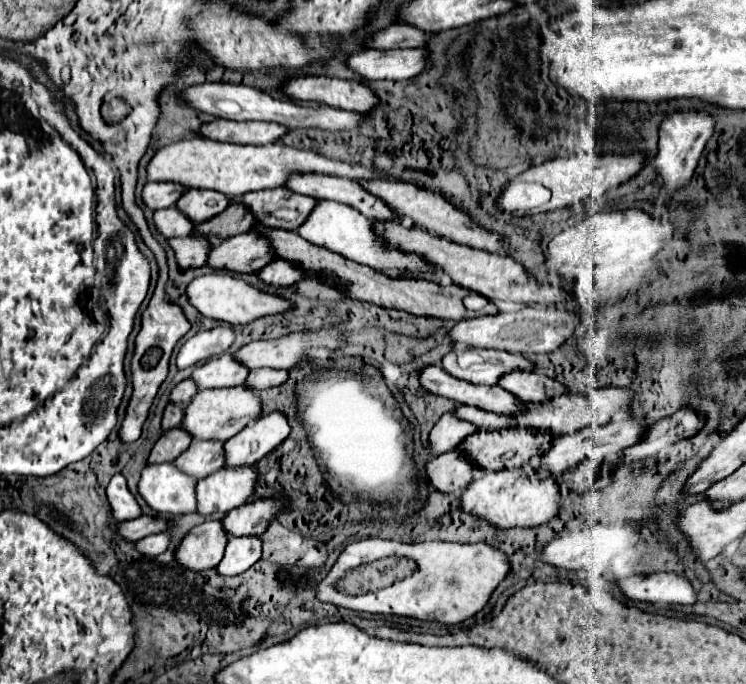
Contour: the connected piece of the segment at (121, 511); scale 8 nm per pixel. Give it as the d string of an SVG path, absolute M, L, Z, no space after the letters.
M121 473L111 477L105 493L107 493L109 505L111 505L111 513L115 515L117 521L135 519L135 517L141 515L141 509L139 509L135 497L129 493L127 481L125 481L125 477Z

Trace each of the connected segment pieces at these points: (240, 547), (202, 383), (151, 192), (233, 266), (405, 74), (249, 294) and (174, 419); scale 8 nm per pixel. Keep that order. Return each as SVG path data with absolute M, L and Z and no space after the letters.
M231 537L225 555L219 561L219 575L239 575L247 571L255 561L261 559L261 539L259 537Z
M231 353L213 357L207 363L195 367L191 379L199 389L217 389L217 387L235 387L243 385L249 371L235 363Z
M147 183L141 189L141 199L149 209L157 211L173 207L175 201L183 195L183 191L185 187L179 187L175 183Z
M243 233L211 245L207 265L213 269L229 269L237 273L255 273L273 261L267 241L253 233Z
M393 49L357 51L347 59L347 67L361 79L411 79L429 67L425 49Z
M211 273L211 275L203 275L203 277L193 279L187 285L185 293L187 293L189 303L203 317L223 321L223 323L229 323L229 325L247 325L247 323L251 323L251 321L255 321L255 319L259 319L263 315L283 313L283 311L287 311L291 307L291 303L285 301L285 299L261 293L259 289L247 285L241 279L235 279L235 277L229 277L229 275L219 275L219 273Z
M169 403L165 407L165 413L163 413L163 421L161 421L161 427L163 431L169 431L169 429L175 429L175 427L181 427L183 423L183 411L179 407L175 407L173 403Z

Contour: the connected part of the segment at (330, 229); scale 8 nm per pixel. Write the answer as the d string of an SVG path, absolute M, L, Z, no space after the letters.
M319 199L315 203L315 211L311 211L311 215L305 219L303 227L299 227L297 231L303 239L307 239L309 243L315 243L319 247L327 247L329 251L335 251L347 259L353 259L357 263L369 265L373 269L385 271L391 267L397 269L409 269L409 271L431 271L433 267L427 265L423 259L419 259L417 255L407 255L395 249L387 249L379 237L375 235L371 221L361 215L359 211L355 211L353 207L345 205L345 203L335 203L335 201L327 201L327 199Z

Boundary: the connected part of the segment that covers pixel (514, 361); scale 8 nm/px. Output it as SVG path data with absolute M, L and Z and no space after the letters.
M473 347L463 351L449 351L441 359L441 367L449 375L475 385L495 385L501 375L513 369L537 371L533 363L529 363L521 355L497 349L473 349Z

